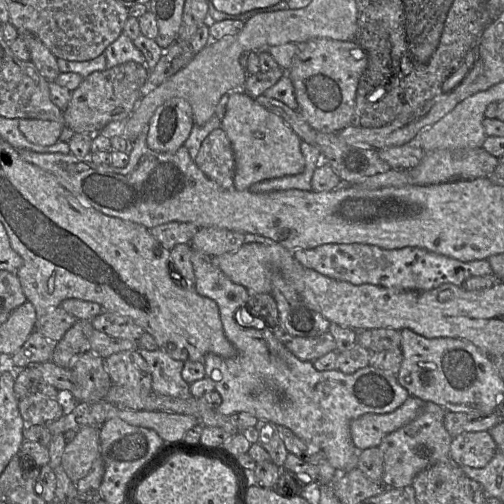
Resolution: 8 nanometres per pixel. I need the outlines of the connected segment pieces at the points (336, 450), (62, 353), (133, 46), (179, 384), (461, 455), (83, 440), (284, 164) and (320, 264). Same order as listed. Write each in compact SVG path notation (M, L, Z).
M192 250L191 262L195 273L194 289L201 296L212 299L219 307L223 331L227 339L236 348L237 354L232 358L222 358L215 354L207 354L203 359L206 377L214 382L222 402L216 411L230 416L245 412L260 421L269 421L277 426L290 429L307 445L318 448L324 453L330 465L339 473L357 466L359 451L352 442L350 434L351 422L365 414L386 414L400 407L410 396L402 387L396 375L367 366L352 374L344 374L339 370L318 371L312 362L298 359L271 331L266 321L256 317L250 325L244 327L235 320L235 313L245 307L250 291L242 285L231 281L218 267L212 263L212 257Z
M77 320L62 339L55 343L51 362L72 369L75 359L90 351L89 336L93 329L92 321Z
M123 32L104 51L107 69L114 68L124 63L133 61L153 69L158 63L162 48L153 39L142 34L131 40Z
M138 347L136 351L150 368L152 391L182 399L192 396L189 384L181 376L183 361L172 358L161 349L148 351Z
M488 431L468 432L452 439L449 459L460 467L483 468L497 451L498 448Z
M99 427L80 428L64 448L61 467L68 478L76 483L84 478L94 462L100 458Z
M243 91L230 92L221 129L231 142L235 158L234 189L248 190L254 183L301 173L305 160L301 152L300 137L286 122L259 105Z
M330 243L312 249L295 249L292 253L305 268L354 285L373 284L385 288L424 291L445 283L461 286L471 277L493 275L488 259L462 262L418 247L383 249L360 243Z

